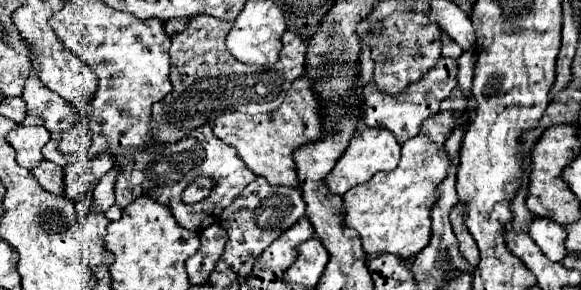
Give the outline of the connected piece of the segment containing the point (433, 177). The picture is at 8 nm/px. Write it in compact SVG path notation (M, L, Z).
M438 112L424 120L420 132L404 142L404 156L392 172L380 172L366 184L348 190L344 200L344 226L360 234L366 252L366 262L372 262L384 252L400 260L416 256L430 242L430 208L436 200L436 186L446 178L450 160L442 146L450 132L462 122L462 114Z

